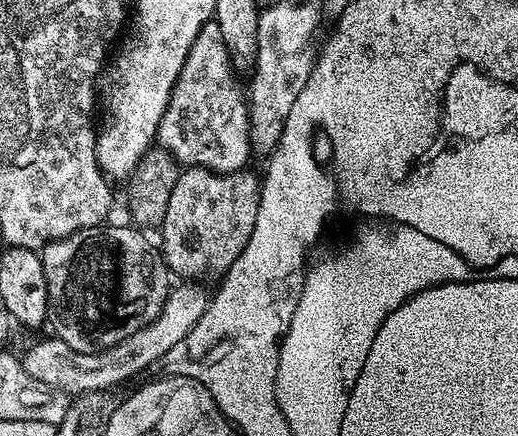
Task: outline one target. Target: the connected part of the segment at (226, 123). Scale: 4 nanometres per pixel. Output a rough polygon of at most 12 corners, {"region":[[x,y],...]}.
{"region":[[202,25],[156,130],[184,167],[254,147],[222,29]]}

